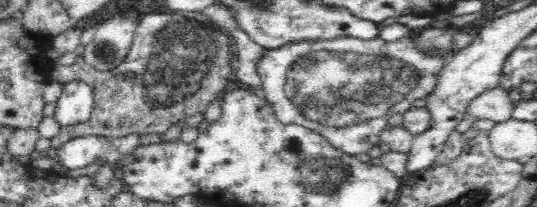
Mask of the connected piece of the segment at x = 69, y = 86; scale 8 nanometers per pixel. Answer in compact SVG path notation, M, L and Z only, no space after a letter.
M81 80L65 83L56 104L54 119L60 126L80 126L90 119L93 112L93 89Z

